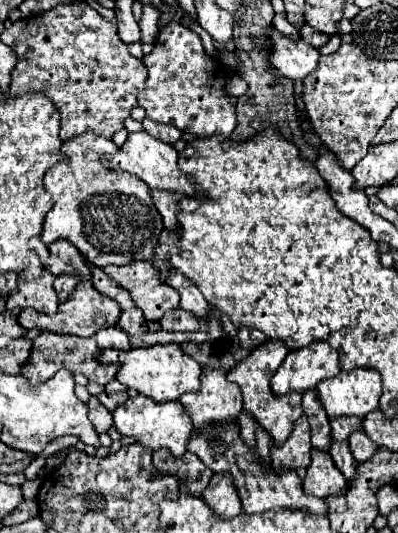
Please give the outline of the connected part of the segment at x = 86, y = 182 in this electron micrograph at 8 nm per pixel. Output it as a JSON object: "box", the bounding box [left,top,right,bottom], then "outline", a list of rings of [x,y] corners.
{"box":[41,133,163,267],"outline":[[[81,133],[69,141],[63,141],[61,151],[63,151],[63,159],[45,173],[45,189],[53,195],[55,205],[45,215],[45,223],[41,229],[41,241],[49,245],[57,239],[67,239],[81,251],[81,255],[87,257],[87,261],[91,261],[97,267],[125,265],[137,259],[151,259],[157,239],[163,231],[163,219],[151,203],[149,187],[145,187],[141,179],[125,171],[113,171],[103,165],[101,155],[109,151],[117,151],[117,145],[93,133]]]}

